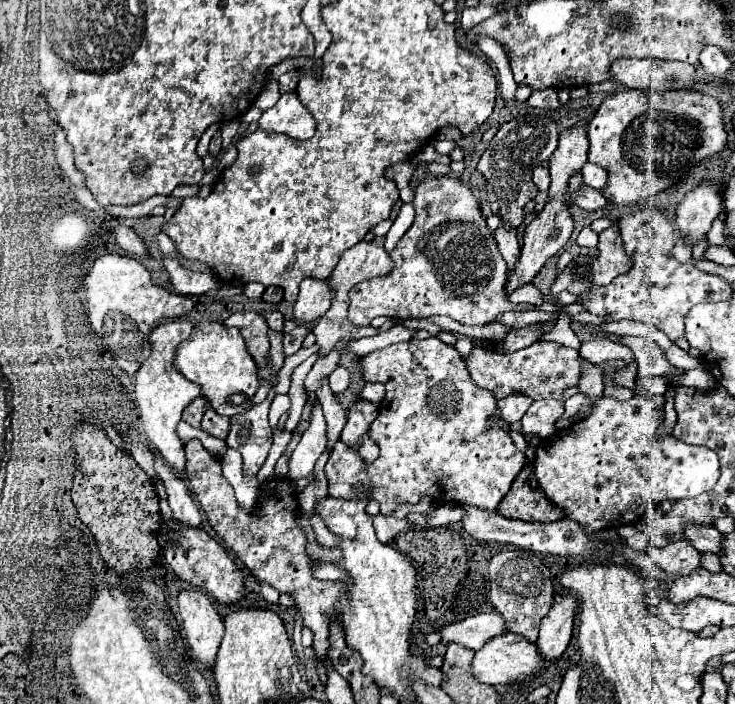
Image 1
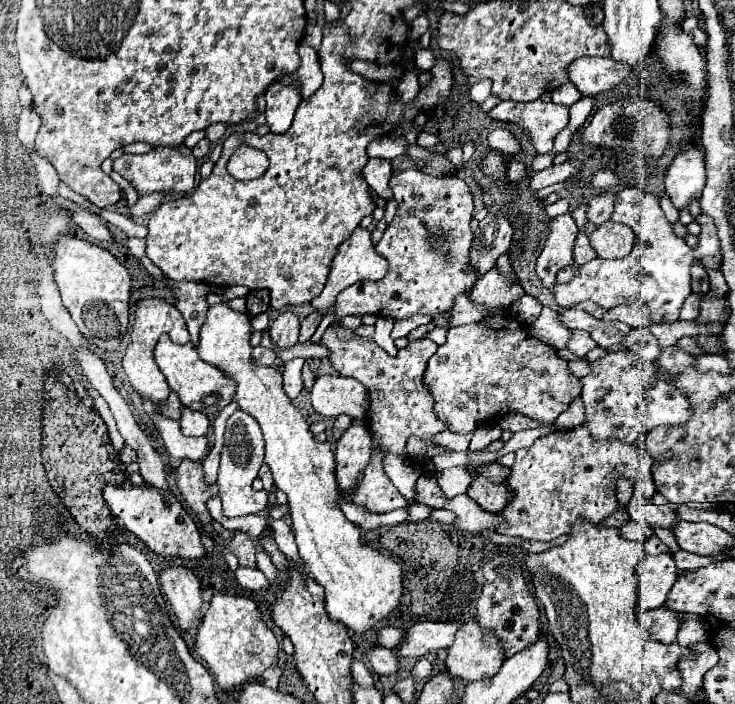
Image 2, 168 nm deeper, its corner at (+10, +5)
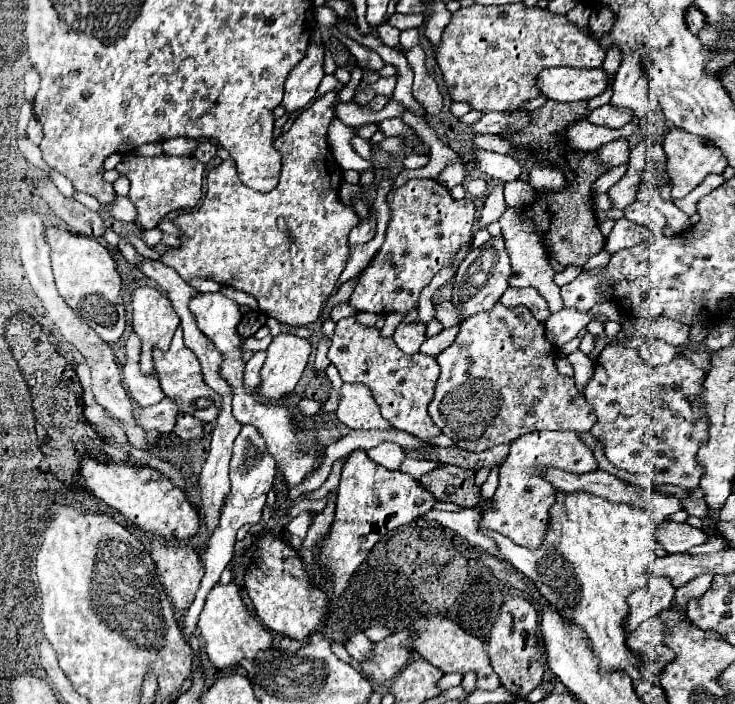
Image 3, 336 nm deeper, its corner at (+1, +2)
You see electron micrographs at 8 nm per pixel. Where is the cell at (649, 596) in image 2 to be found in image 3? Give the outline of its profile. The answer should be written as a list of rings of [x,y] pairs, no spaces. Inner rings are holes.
[[[651,578],[641,590],[635,590],[629,598],[629,614],[625,618],[625,632],[633,632],[645,620],[657,616],[671,606],[675,588],[667,578]]]

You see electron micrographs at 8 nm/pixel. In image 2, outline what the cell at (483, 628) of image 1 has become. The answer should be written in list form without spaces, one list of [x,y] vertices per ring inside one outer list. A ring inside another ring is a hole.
[[[418,621],[406,631],[406,643],[398,649],[398,655],[418,659],[450,647],[462,625],[458,621]]]

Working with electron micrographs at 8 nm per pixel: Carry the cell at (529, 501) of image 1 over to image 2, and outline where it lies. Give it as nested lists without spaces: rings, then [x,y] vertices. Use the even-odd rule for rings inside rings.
[[[488,463],[478,469],[478,477],[468,487],[468,495],[488,513],[500,513],[512,501],[514,493],[508,489],[510,467]]]

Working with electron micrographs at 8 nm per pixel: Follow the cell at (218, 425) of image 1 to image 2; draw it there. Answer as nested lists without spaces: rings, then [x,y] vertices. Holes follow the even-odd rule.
[[[182,409],[182,419],[180,419],[180,427],[184,435],[190,437],[200,437],[206,435],[210,429],[210,419],[208,415],[194,411],[194,409]]]

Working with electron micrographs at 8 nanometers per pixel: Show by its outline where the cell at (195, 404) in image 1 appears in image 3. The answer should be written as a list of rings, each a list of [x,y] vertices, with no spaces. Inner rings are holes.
[[[163,398],[159,404],[149,408],[135,408],[135,412],[137,412],[137,424],[145,432],[155,430],[159,434],[169,434],[177,418],[177,406],[169,398]]]

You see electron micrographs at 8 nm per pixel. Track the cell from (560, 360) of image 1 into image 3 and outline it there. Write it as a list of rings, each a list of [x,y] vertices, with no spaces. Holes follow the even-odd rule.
[[[501,302],[491,312],[471,316],[461,324],[461,330],[445,352],[437,356],[441,376],[435,386],[435,396],[429,404],[429,416],[439,430],[449,436],[459,448],[483,452],[497,444],[509,444],[515,438],[537,430],[577,430],[589,432],[597,422],[593,406],[575,388],[573,378],[561,376],[555,368],[555,348],[545,340],[543,324],[523,308],[505,308]]]

